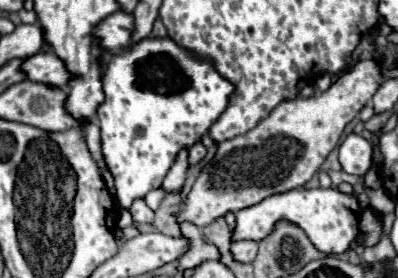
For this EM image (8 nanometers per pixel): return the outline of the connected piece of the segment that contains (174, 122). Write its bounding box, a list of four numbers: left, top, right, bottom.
[98,36,236,210]

